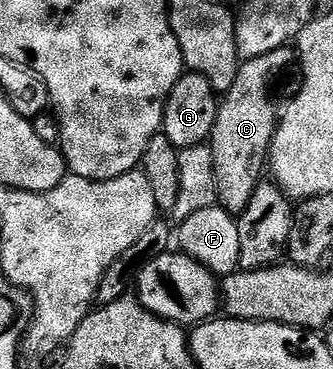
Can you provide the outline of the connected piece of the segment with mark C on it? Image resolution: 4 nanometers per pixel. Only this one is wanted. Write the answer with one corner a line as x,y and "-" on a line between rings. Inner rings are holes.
291,47
269,51
269,55
257,55
257,59
243,61
233,87
222,94
209,146
213,171
216,173
217,204
226,213
243,213
245,207
249,207
249,199
253,199
253,191
257,191
260,181
264,180
277,124
277,109
275,113
275,105
271,102
271,84
291,64
294,66
296,61
296,50

